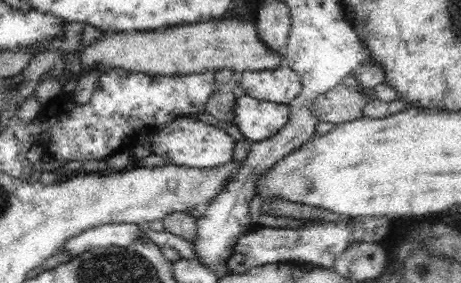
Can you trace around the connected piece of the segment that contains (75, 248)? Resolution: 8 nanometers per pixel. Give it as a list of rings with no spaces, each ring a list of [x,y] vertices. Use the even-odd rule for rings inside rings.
[[[128,223],[101,224],[72,236],[57,250],[58,254],[70,254],[75,257],[90,248],[116,246],[132,247],[136,239],[145,238],[140,225]]]

